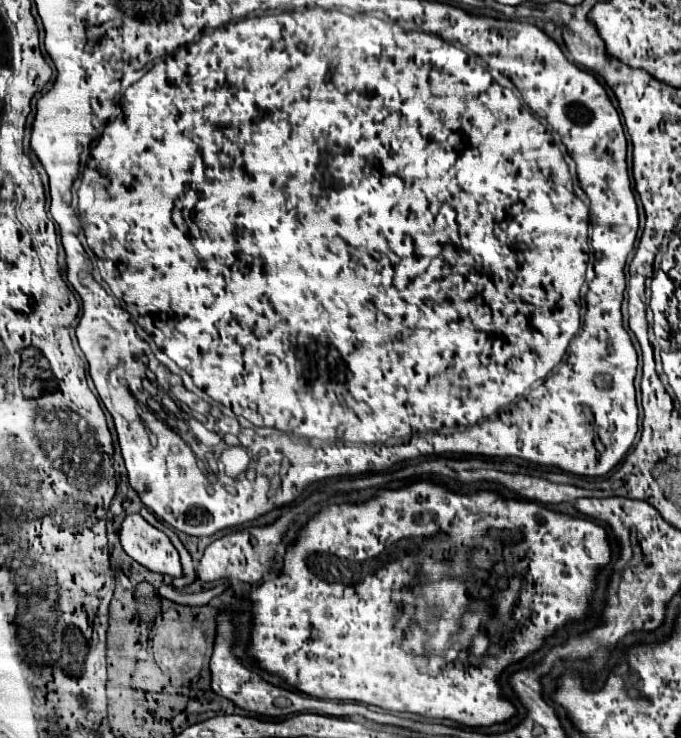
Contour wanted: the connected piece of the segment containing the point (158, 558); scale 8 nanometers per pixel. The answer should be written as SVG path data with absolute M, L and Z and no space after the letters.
M132 514L122 522L120 542L126 554L148 570L168 574L172 578L184 576L180 556L170 538L148 524L140 514Z

